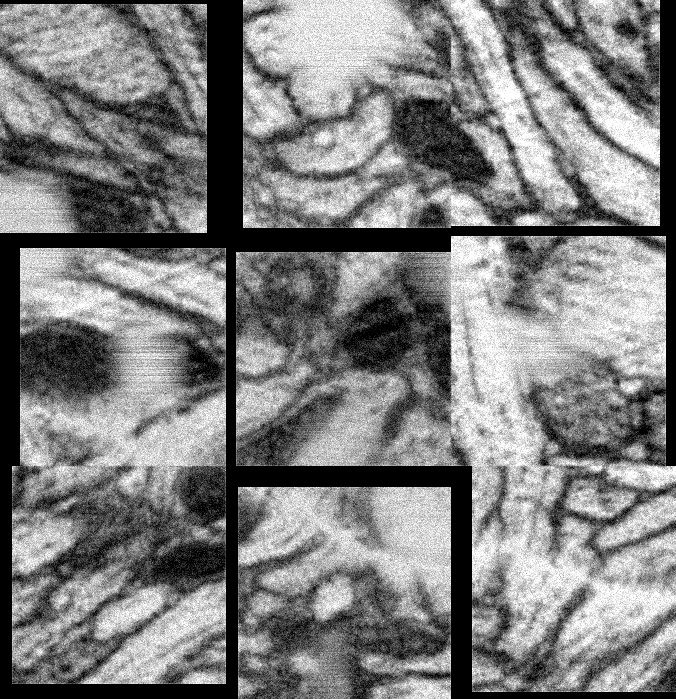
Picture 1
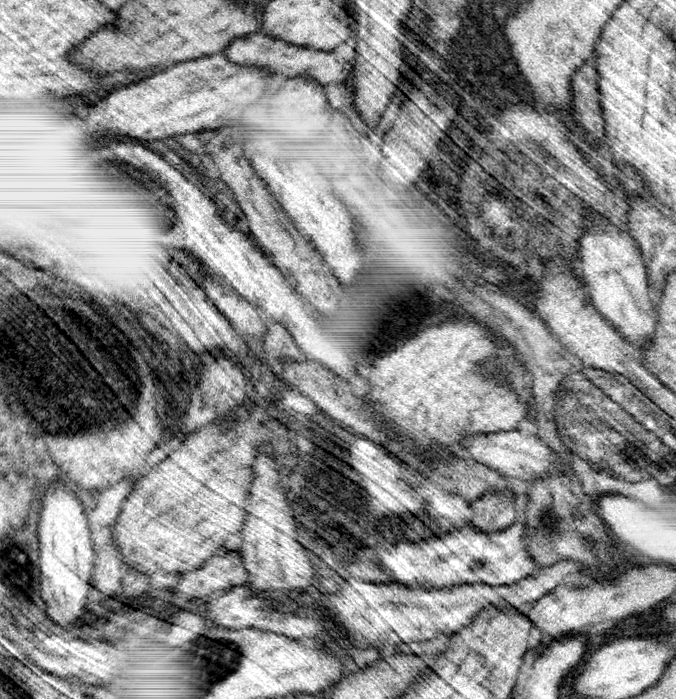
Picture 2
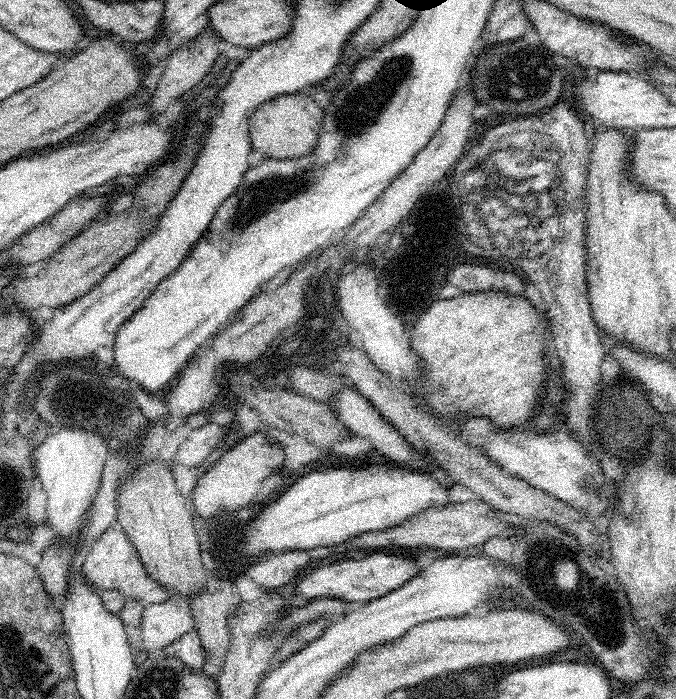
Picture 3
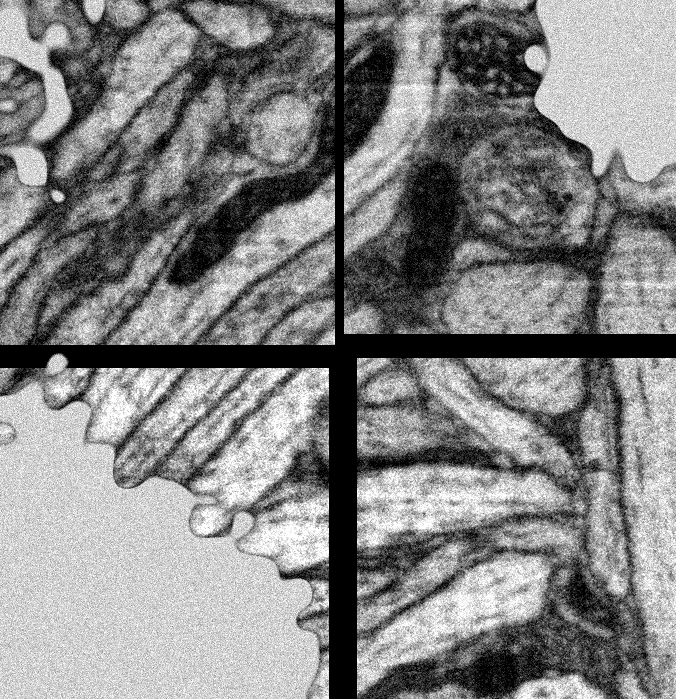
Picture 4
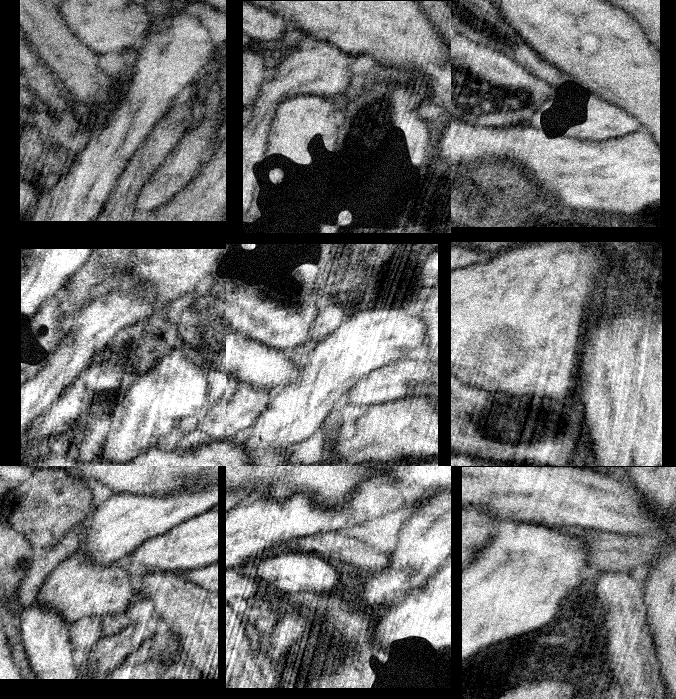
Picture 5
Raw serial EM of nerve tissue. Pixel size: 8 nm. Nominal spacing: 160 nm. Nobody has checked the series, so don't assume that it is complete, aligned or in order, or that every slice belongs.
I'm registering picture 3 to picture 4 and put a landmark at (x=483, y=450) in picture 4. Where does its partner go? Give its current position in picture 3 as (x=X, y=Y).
(x=448, y=450)

